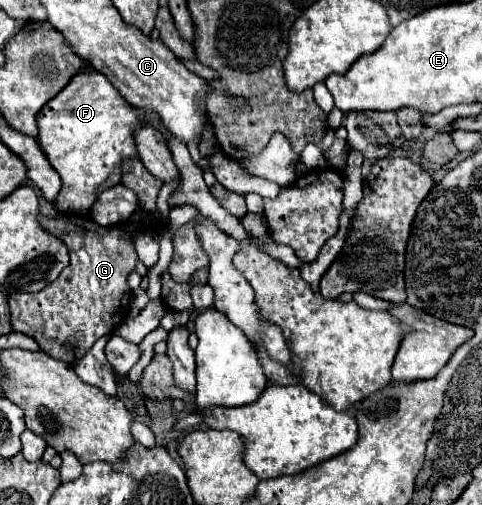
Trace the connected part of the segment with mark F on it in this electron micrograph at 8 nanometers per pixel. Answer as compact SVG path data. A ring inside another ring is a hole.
M85 68L43 106L37 116L39 146L63 180L63 192L55 202L59 212L87 214L99 194L123 178L123 162L137 156L135 132L143 126L137 110L105 80L85 80Z

